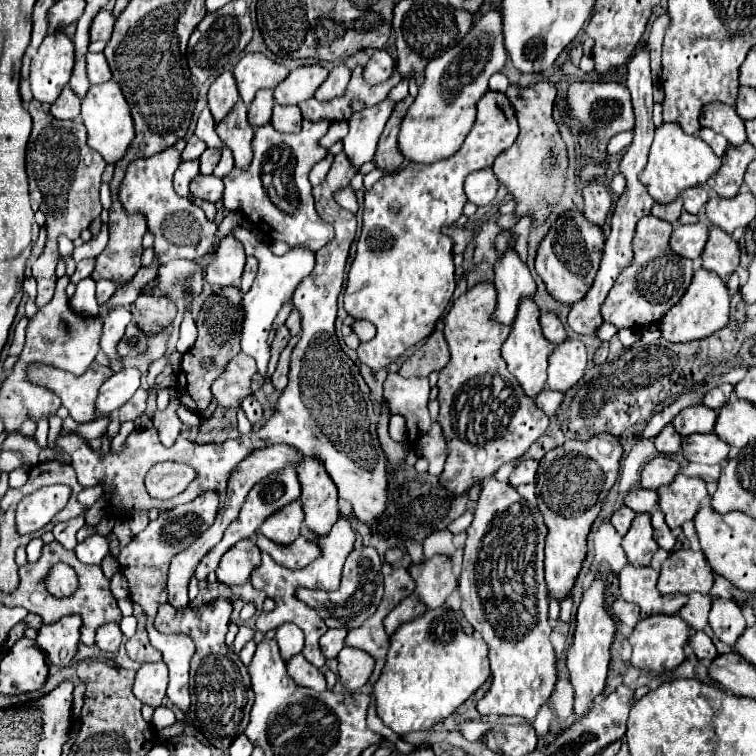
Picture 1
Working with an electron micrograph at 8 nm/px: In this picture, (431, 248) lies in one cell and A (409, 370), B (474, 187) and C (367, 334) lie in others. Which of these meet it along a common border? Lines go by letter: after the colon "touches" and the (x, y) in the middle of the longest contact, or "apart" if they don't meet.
A: touches (428, 336)
B: touches (467, 175)
C: touches (372, 324)

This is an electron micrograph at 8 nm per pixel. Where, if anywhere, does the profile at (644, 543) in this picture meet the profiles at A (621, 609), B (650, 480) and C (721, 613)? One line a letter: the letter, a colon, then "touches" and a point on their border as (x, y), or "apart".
A: apart
B: apart
C: apart

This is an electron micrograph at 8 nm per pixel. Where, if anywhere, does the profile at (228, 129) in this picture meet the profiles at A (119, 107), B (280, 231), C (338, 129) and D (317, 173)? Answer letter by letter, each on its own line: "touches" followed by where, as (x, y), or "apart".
A: apart
B: touches (252, 155)
C: apart
D: apart

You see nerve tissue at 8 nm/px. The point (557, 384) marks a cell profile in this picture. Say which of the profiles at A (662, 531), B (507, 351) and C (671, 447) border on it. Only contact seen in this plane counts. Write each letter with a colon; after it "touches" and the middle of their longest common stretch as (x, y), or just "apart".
A: apart
B: touches (547, 367)
C: apart

